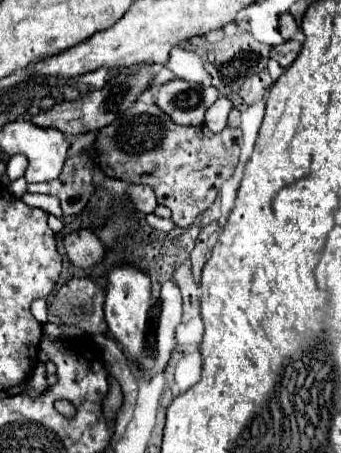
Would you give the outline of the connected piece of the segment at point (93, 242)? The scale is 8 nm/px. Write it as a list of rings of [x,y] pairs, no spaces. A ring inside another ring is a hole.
[[[80,229],[80,231],[72,231],[70,235],[66,235],[66,255],[68,259],[76,265],[76,267],[92,267],[96,265],[102,255],[104,255],[104,245],[102,241],[88,229]]]

